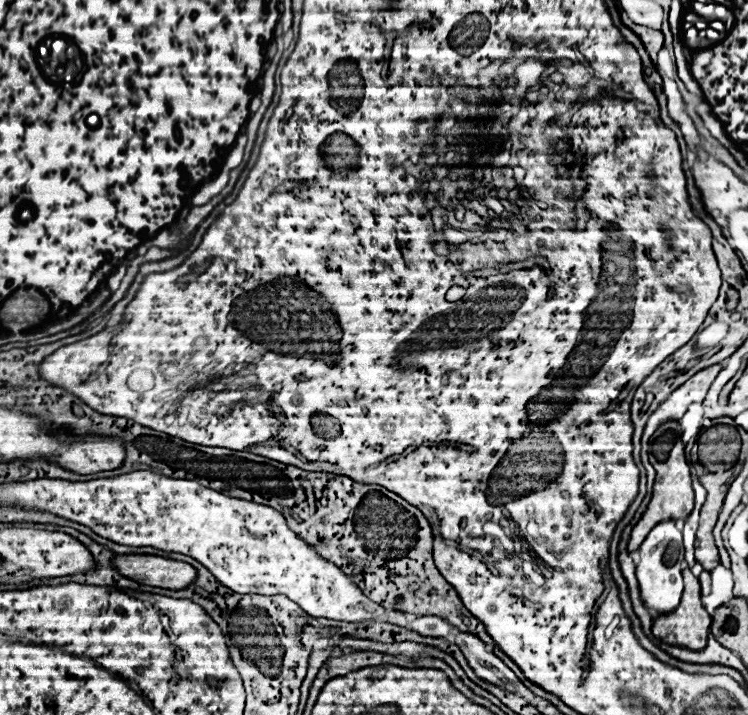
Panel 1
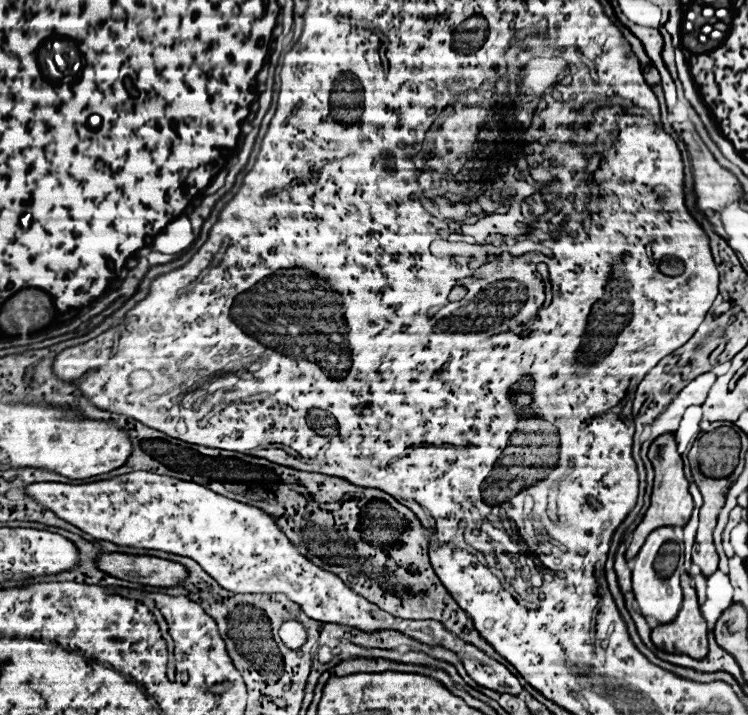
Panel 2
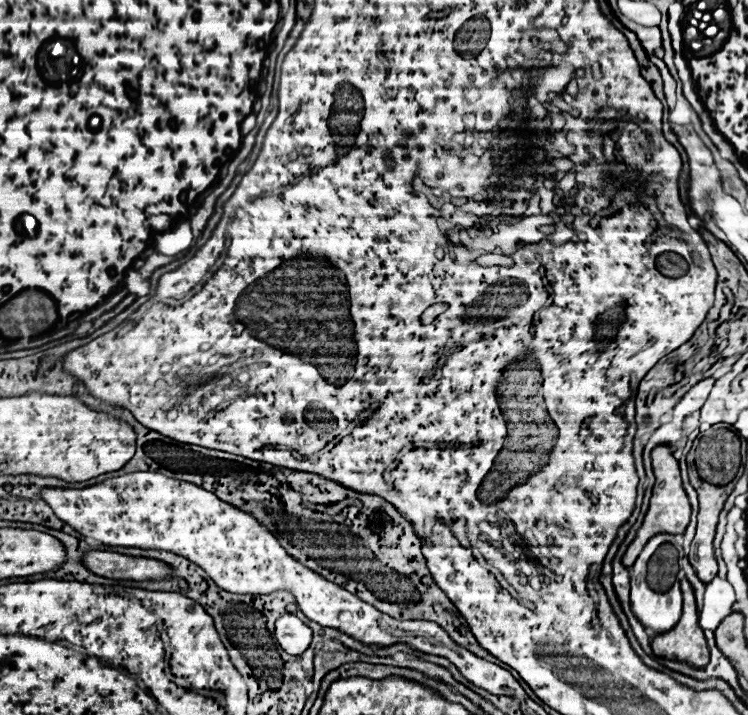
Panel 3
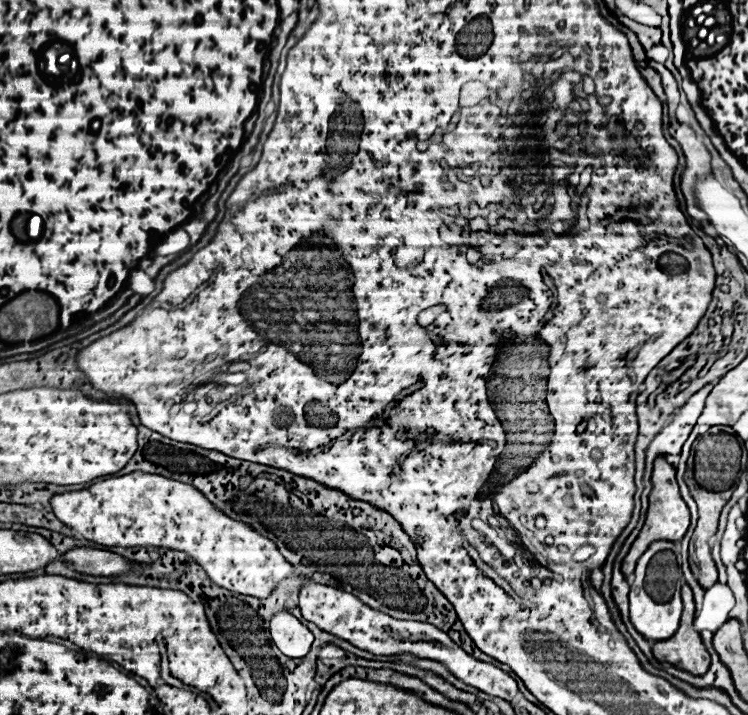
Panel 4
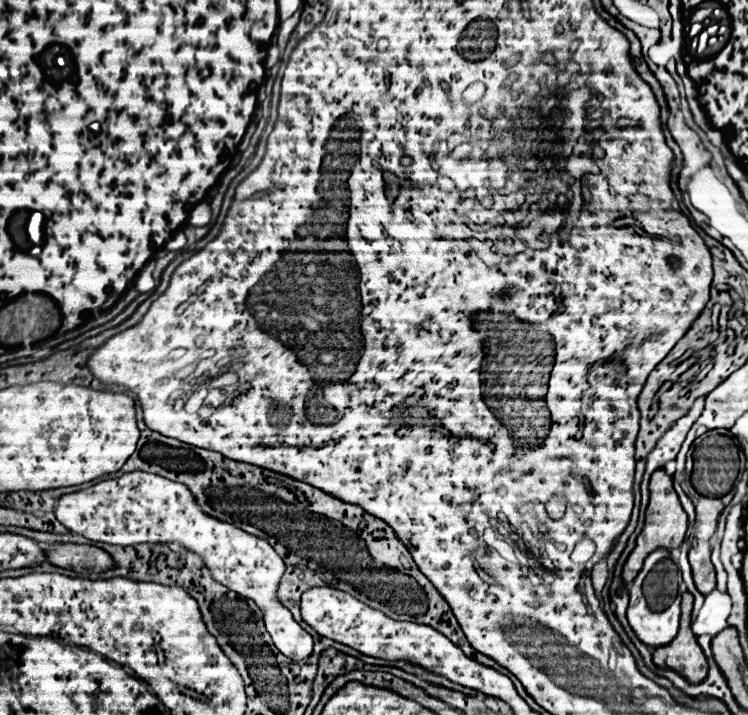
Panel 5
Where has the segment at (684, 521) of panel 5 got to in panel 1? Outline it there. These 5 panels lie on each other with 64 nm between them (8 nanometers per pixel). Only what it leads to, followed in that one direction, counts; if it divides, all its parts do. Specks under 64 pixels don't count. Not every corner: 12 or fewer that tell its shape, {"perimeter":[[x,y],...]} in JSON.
{"perimeter":[[667,421],[676,444],[656,468],[652,500],[632,530],[630,552],[660,520],[686,520],[694,508],[690,466],[679,421]]}

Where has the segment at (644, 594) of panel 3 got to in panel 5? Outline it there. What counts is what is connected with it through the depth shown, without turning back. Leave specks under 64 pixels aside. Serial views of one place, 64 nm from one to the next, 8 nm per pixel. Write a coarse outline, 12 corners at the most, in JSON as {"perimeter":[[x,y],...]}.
{"perimeter":[[666,548],[650,552],[630,586],[628,622],[646,646],[668,644],[680,622],[680,598],[652,612],[642,580]]}

